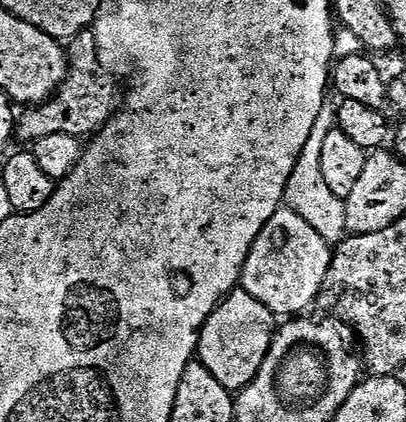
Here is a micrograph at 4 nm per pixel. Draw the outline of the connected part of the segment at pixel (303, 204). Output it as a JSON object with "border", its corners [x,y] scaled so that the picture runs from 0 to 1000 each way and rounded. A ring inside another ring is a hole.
{"border":[[[803,249],[776,287],[776,306],[766,306],[766,325],[756,325],[756,344],[746,344],[746,363],[727,391],[702,450],[702,481],[709,498],[736,505],[796,571],[828,581],[855,557],[855,495],[850,474],[825,467],[815,448],[805,448],[805,429],[796,429],[796,410],[786,400],[786,353],[796,353],[796,332],[805,315],[825,308],[825,263],[818,251]]]}

